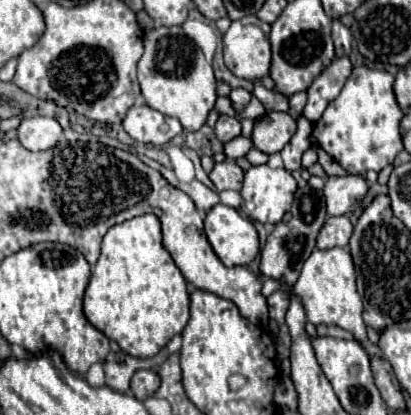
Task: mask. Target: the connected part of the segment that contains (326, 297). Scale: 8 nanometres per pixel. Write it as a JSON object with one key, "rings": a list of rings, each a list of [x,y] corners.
{"rings":[[[333,247],[325,251],[315,249],[305,261],[297,283],[293,285],[293,291],[301,297],[307,319],[313,325],[321,325],[321,323],[337,325],[337,327],[347,329],[359,343],[367,341],[367,331],[365,331],[365,323],[361,317],[363,303],[355,289],[355,267],[353,267],[351,253],[347,249],[343,247]]]}

